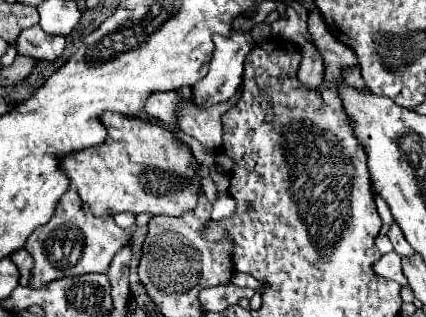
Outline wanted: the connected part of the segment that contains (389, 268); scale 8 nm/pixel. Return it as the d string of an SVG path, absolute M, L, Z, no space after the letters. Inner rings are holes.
M390 252L390 254L384 254L376 264L374 264L374 272L382 278L388 278L388 280L394 280L398 282L400 286L408 285L406 276L404 276L402 271L402 266L400 266L400 258L398 254Z

